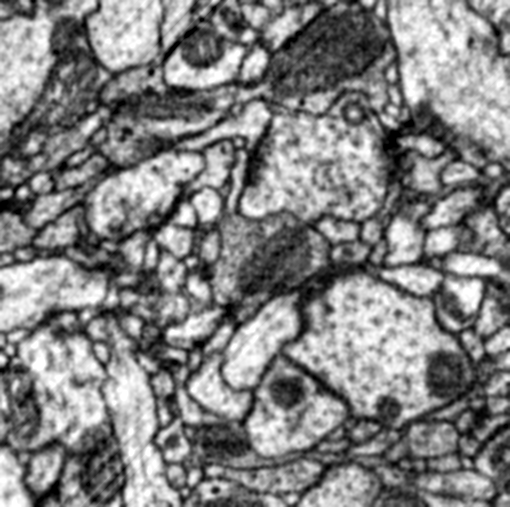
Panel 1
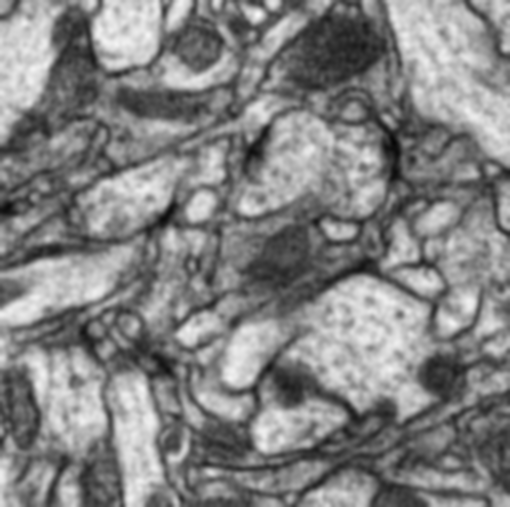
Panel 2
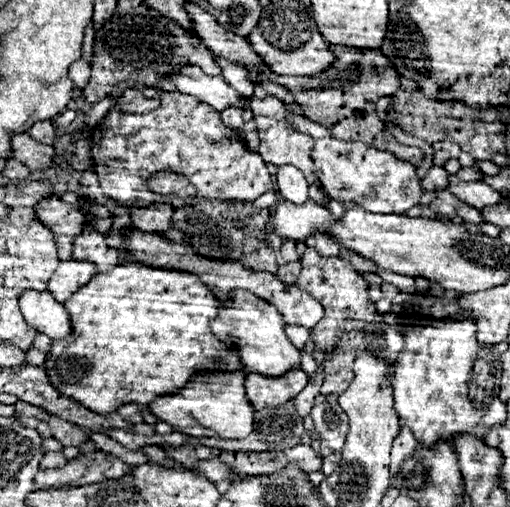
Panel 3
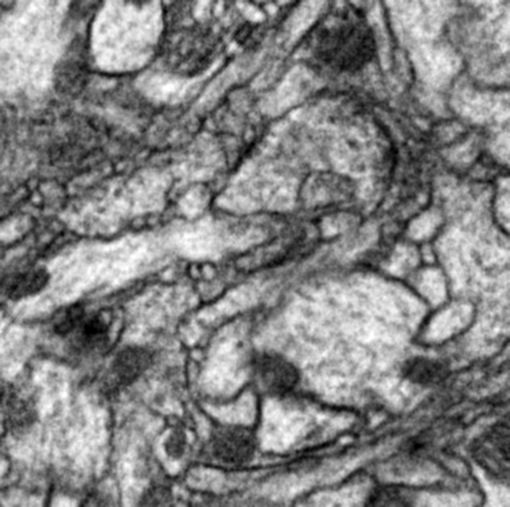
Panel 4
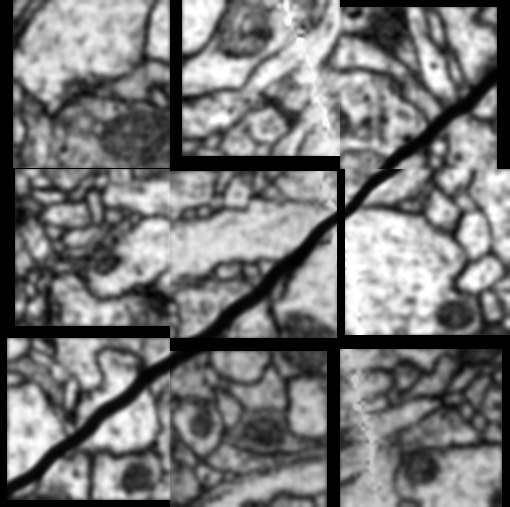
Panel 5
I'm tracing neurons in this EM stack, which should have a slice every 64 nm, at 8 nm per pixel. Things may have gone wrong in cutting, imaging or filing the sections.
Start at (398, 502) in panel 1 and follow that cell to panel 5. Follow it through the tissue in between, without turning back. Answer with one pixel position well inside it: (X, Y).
(465, 495)

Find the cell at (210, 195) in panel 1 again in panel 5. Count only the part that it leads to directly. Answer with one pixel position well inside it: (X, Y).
(241, 190)

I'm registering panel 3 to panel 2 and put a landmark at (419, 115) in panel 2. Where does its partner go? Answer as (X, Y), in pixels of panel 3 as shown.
(64, 110)

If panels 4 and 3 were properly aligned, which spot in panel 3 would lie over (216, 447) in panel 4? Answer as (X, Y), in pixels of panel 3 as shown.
(290, 428)

